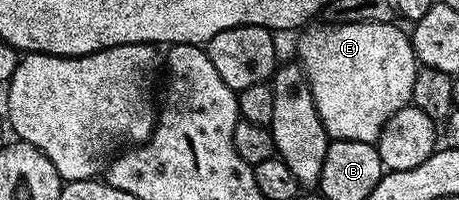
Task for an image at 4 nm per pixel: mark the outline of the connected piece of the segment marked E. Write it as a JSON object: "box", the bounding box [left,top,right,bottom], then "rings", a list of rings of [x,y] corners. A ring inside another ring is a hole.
{"box":[298,22,418,144],"rings":[[[320,22],[317,24],[317,28],[309,27],[303,33],[305,36],[300,40],[298,60],[305,76],[308,77],[308,85],[318,114],[324,123],[324,129],[332,140],[357,140],[375,144],[380,139],[386,122],[394,114],[398,114],[398,110],[409,107],[412,99],[418,61],[409,33],[403,32],[399,28],[401,25],[396,22],[390,24],[375,24],[374,22],[325,24]]]}

